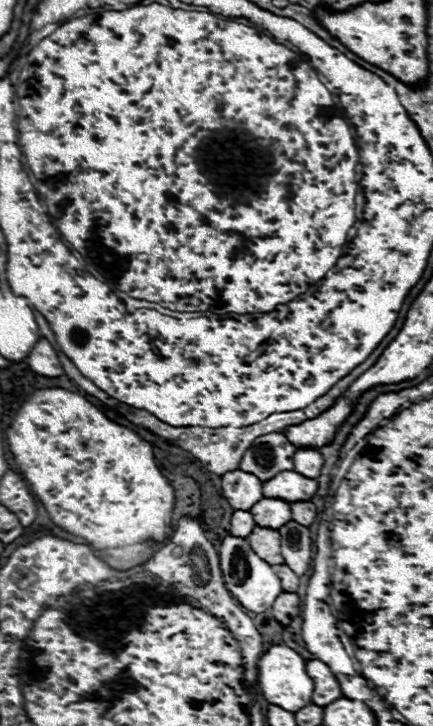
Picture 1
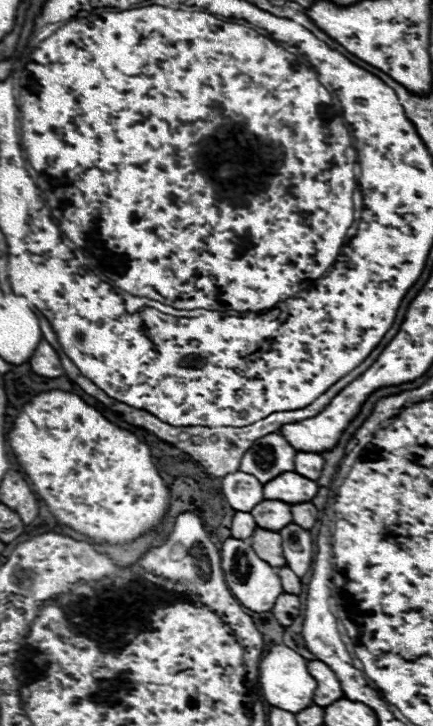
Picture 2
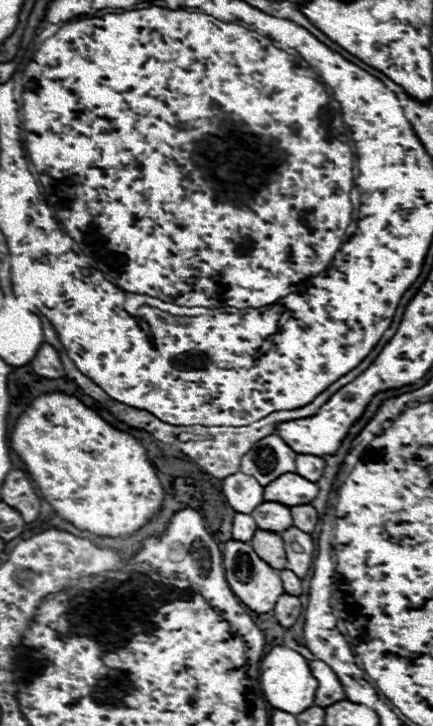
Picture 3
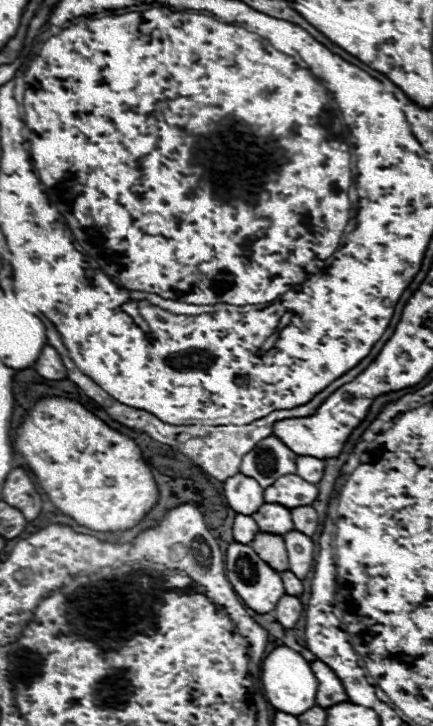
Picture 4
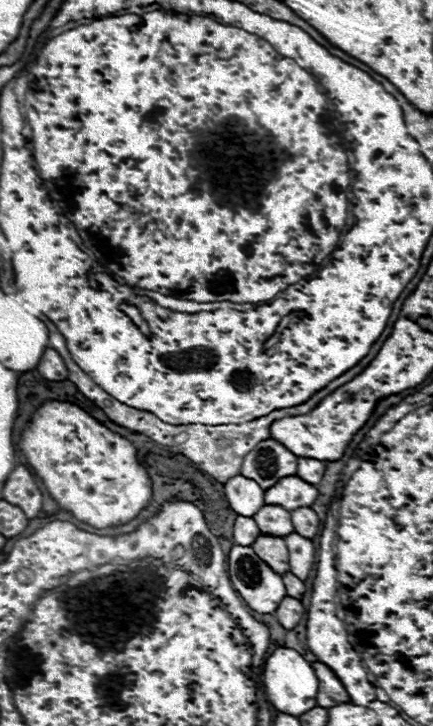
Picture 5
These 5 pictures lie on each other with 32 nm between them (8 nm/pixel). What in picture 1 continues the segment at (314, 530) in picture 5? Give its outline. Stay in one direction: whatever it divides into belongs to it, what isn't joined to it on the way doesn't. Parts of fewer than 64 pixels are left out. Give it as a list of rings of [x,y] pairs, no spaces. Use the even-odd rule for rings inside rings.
[[[294,502],[292,504],[292,520],[310,528],[316,522],[316,506],[312,502]]]

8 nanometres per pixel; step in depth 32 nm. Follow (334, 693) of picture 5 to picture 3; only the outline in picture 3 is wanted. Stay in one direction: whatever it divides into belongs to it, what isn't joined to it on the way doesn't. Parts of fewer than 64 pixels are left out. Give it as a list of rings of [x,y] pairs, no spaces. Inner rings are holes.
[[[312,660],[310,662],[310,672],[318,680],[318,690],[316,690],[316,698],[314,698],[314,702],[318,706],[328,708],[328,706],[332,706],[340,700],[346,700],[342,684],[336,678],[336,674],[330,670],[330,666],[322,664],[322,660]]]

